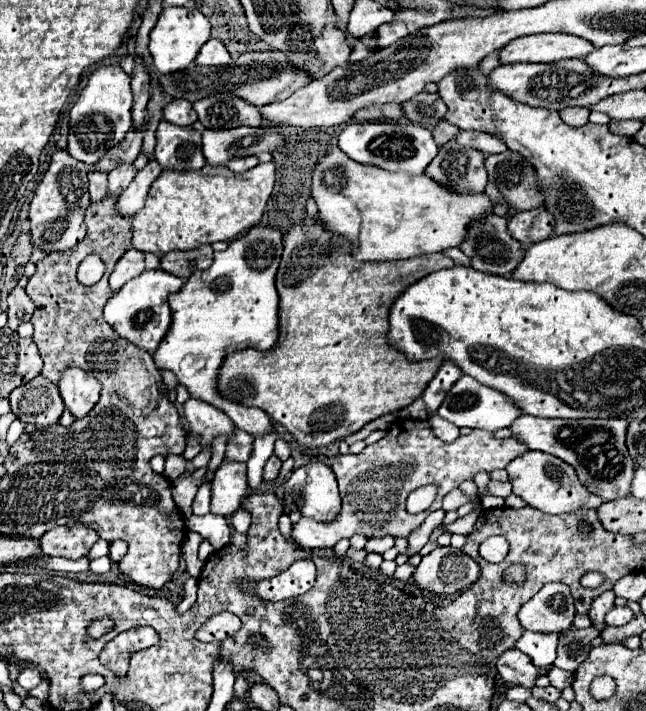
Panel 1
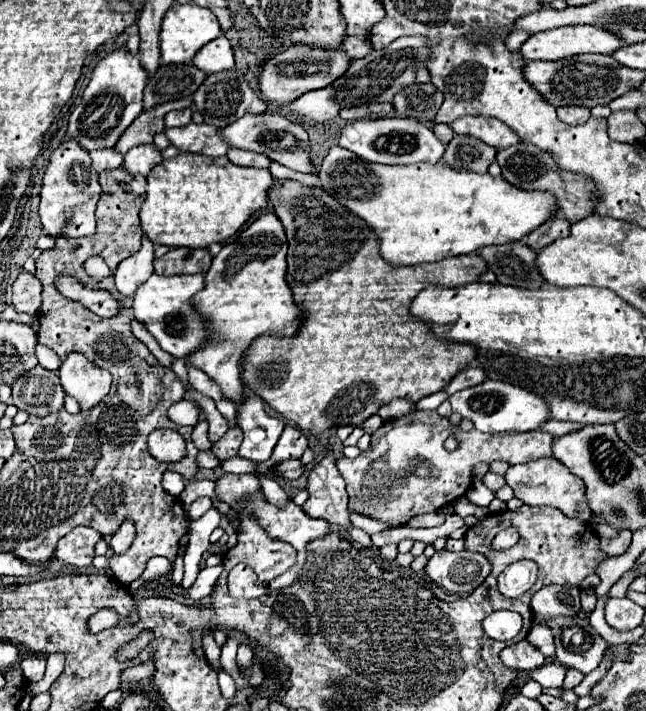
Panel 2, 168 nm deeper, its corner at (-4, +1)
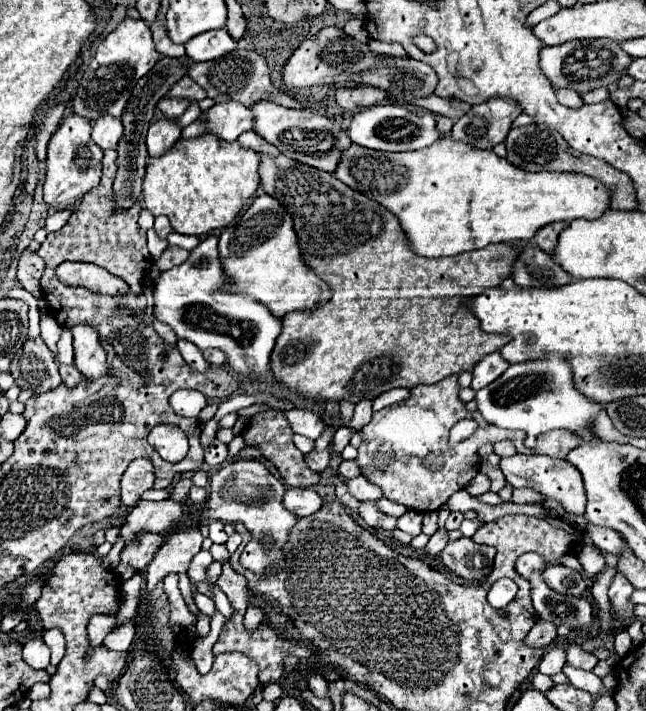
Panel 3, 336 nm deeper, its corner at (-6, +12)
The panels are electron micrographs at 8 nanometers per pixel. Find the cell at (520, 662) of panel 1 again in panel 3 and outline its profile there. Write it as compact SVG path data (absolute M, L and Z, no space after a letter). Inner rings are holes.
M538 620L526 636L526 646L546 648L556 638L556 624L550 620Z

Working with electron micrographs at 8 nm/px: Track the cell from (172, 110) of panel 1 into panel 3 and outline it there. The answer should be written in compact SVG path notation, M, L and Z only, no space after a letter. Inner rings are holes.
M162 98L158 102L158 110L170 118L180 118L188 106L190 106L190 100L186 98Z

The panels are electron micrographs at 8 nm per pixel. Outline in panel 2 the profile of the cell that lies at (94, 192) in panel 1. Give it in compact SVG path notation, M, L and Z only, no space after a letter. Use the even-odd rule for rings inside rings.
M108 149L108 151L92 151L90 153L92 157L92 165L94 165L94 171L96 173L102 173L102 171L108 171L108 169L118 169L124 161L122 155L116 155L114 149Z

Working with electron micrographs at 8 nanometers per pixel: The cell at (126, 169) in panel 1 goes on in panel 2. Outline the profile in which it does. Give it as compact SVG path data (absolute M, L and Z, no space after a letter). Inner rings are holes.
M140 145L124 155L124 171L130 175L146 177L158 163L162 163L162 157L154 145Z

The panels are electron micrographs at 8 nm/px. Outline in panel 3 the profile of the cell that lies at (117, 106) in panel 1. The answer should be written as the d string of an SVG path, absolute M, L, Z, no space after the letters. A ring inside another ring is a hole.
M126 16L100 42L96 56L92 58L90 66L86 68L86 72L78 84L78 92L72 100L74 112L88 120L96 120L98 116L106 116L106 114L120 118L126 108L126 100L130 98L132 88L136 86L136 82L142 76L146 76L152 70L152 66L158 62L158 58L160 58L160 54L154 48L150 26L144 20L134 20L134 18Z

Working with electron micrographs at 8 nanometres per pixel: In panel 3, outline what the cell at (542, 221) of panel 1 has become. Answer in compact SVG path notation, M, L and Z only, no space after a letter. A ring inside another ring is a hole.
M554 222L554 224L548 224L548 226L540 228L540 230L536 232L536 236L534 236L536 246L538 246L540 250L544 250L546 254L554 256L554 250L556 250L556 244L558 244L558 236L560 236L560 232L562 232L566 226L568 226L568 222Z

